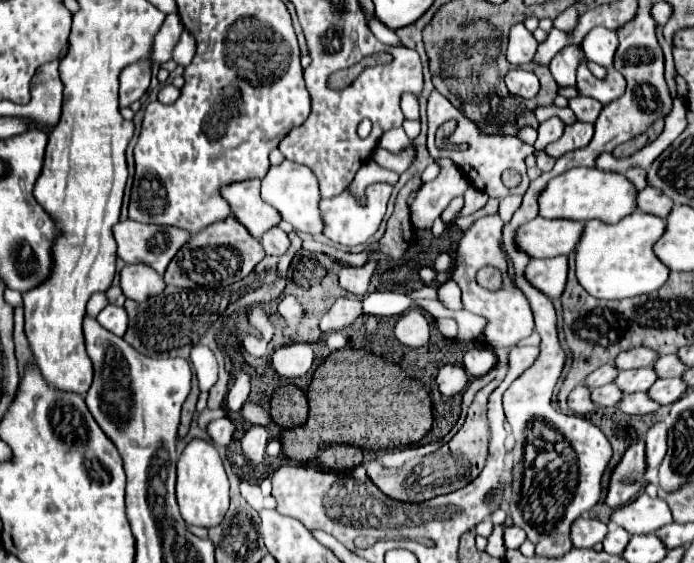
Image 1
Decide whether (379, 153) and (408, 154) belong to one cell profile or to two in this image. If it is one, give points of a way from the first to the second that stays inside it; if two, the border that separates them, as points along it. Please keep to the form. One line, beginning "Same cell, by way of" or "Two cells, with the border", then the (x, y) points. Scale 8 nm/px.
Same cell, by way of (403, 159)

